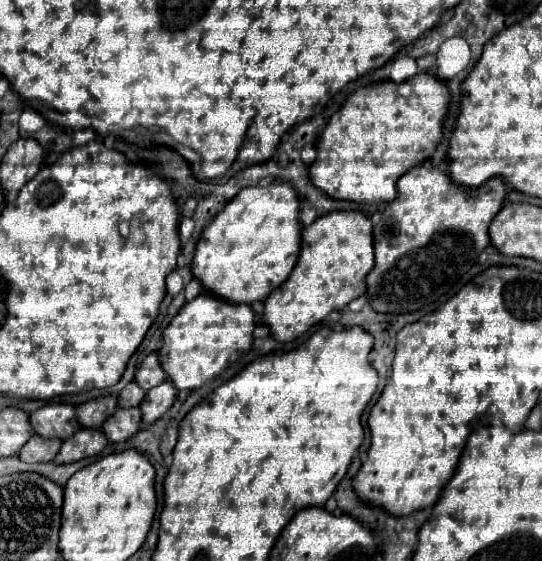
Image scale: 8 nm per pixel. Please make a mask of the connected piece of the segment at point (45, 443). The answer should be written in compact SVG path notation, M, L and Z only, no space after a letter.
M31 436L31 440L21 448L19 460L25 462L51 462L59 452L61 440L43 440L39 436Z

